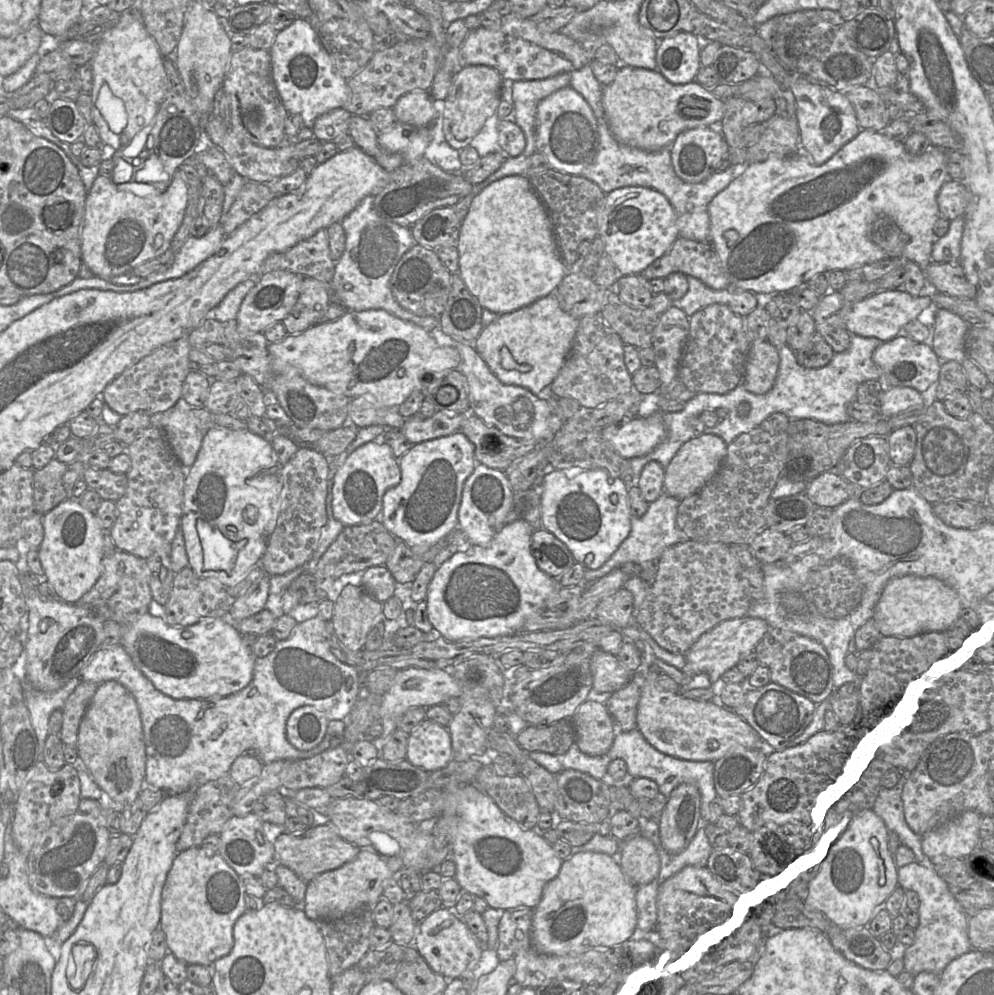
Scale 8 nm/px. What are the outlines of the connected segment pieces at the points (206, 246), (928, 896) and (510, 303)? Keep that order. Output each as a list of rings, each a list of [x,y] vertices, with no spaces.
[[[218,225],[218,226],[214,227],[214,228],[209,229],[208,232],[207,232],[204,236],[202,236],[202,237],[197,238],[197,237],[194,237],[194,236],[190,236],[190,237],[186,240],[186,242],[184,243],[184,245],[182,246],[182,248],[176,253],[173,264],[172,264],[166,271],[164,271],[164,272],[162,272],[162,273],[155,273],[155,274],[153,274],[153,275],[149,275],[149,276],[143,278],[143,279],[141,280],[140,289],[136,289],[136,290],[121,290],[121,292],[134,292],[134,291],[137,291],[137,290],[141,290],[141,289],[148,288],[148,287],[150,287],[150,286],[152,286],[152,285],[154,285],[154,284],[156,284],[156,283],[160,283],[160,282],[163,282],[163,281],[166,281],[166,280],[169,280],[169,279],[176,279],[176,278],[180,278],[180,277],[182,277],[182,276],[184,276],[185,274],[187,274],[188,272],[190,272],[191,270],[193,270],[195,267],[197,267],[199,264],[201,264],[203,261],[205,261],[207,258],[209,258],[210,256],[212,256],[212,255],[214,255],[215,253],[217,253],[217,252],[219,251],[220,247],[221,247],[221,244],[222,244],[223,239],[225,238],[225,236],[226,236],[226,234],[225,234],[225,232],[224,232],[224,230],[223,230],[222,225]]]
[[[915,860],[898,867],[897,873],[899,886],[904,890],[915,891],[920,900],[919,924],[915,928],[914,943],[902,949],[904,970],[913,976],[922,971],[940,974],[952,960],[973,949],[968,937],[969,917],[933,867],[924,866]]]
[[[525,175],[496,180],[473,198],[461,224],[457,249],[459,274],[469,291],[483,308],[499,315],[525,307],[554,292],[567,274],[547,208]]]

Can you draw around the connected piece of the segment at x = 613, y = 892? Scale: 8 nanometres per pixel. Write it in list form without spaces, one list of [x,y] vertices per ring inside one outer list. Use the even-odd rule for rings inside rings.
[[[575,850],[563,861],[559,874],[544,887],[542,898],[534,909],[532,943],[542,954],[577,956],[593,949],[610,948],[630,940],[637,927],[637,921],[636,887],[626,879],[618,858]]]

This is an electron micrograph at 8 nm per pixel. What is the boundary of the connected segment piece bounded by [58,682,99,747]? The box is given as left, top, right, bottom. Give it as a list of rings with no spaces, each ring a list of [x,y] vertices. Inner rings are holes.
[[[82,682],[65,701],[62,708],[62,727],[59,738],[62,743],[77,747],[78,730],[81,720],[89,706],[99,684],[94,682]]]

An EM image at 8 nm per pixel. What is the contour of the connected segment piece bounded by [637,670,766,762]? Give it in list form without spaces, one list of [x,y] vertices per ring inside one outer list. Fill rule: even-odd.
[[[649,670],[645,672],[645,683],[637,708],[637,730],[658,751],[682,760],[715,762],[733,751],[766,748],[759,734],[731,709],[726,708],[720,702],[697,701],[679,693],[667,691],[657,682],[659,674],[659,672]]]

